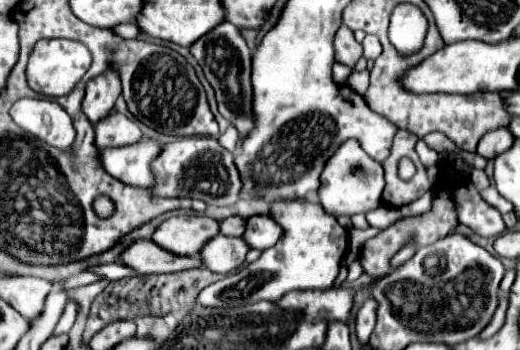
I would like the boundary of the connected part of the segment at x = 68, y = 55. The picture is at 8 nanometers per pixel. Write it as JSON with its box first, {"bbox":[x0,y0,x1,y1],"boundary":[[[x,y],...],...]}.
{"bbox":[27,39,91,97],"boundary":[[[41,39],[35,44],[35,49],[29,57],[27,83],[33,91],[41,95],[61,97],[71,93],[71,89],[81,81],[89,65],[91,65],[91,53],[83,43],[68,39]]]}

